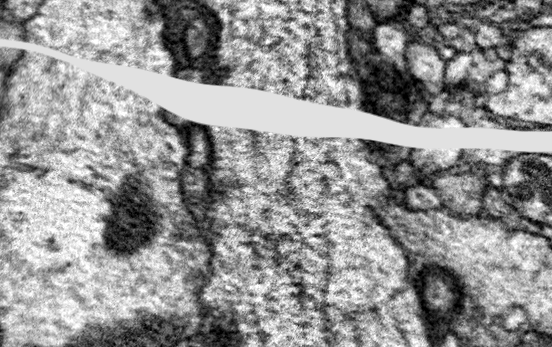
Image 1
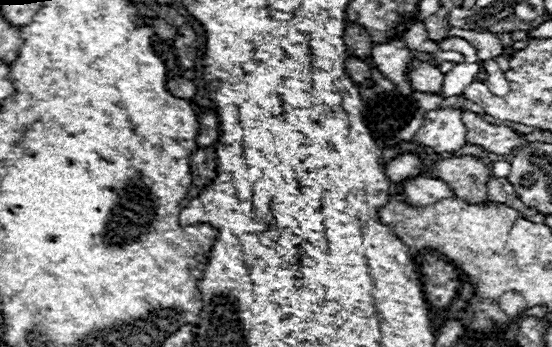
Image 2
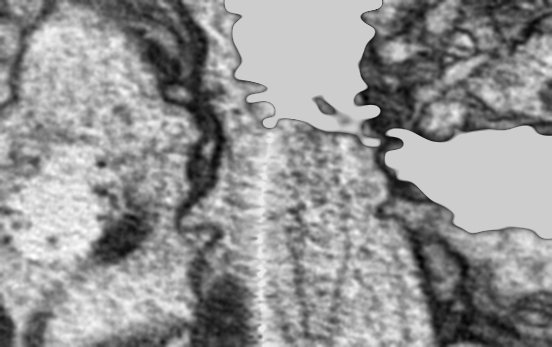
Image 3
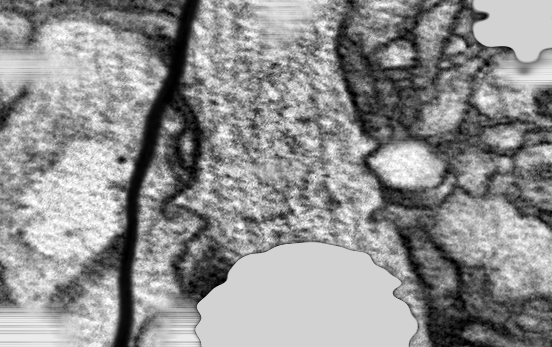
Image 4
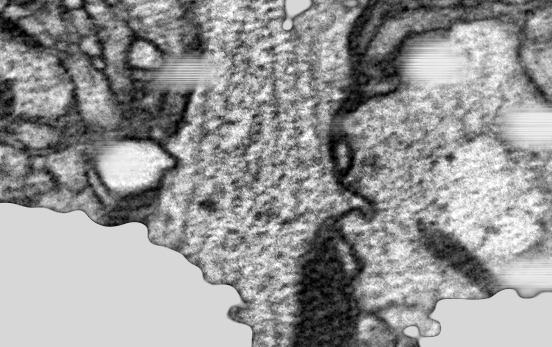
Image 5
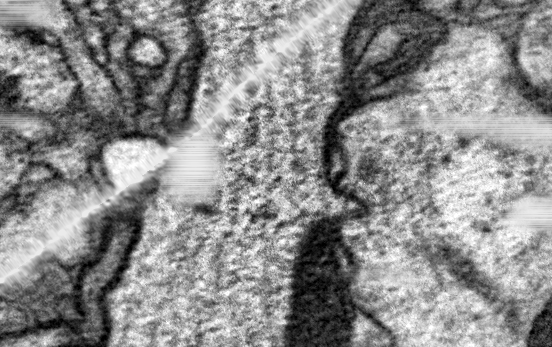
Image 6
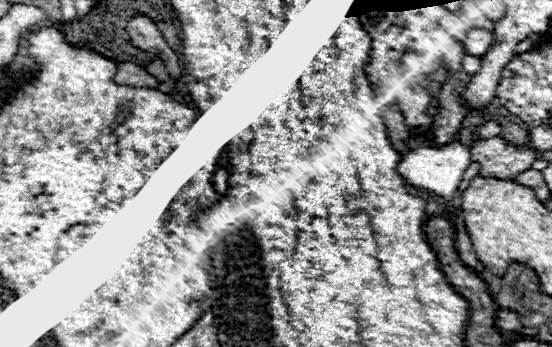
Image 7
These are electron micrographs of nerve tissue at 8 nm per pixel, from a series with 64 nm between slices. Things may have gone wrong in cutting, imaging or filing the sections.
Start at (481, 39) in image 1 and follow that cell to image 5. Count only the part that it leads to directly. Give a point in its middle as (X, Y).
(78, 24)

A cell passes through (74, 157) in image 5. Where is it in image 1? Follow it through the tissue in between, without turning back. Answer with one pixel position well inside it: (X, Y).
(461, 194)

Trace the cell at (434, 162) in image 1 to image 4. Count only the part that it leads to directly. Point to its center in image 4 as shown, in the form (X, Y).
(441, 116)

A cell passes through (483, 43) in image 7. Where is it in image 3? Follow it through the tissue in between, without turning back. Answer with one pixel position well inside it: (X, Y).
(460, 38)

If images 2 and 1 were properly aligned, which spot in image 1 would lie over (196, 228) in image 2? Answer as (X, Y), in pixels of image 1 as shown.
(190, 243)

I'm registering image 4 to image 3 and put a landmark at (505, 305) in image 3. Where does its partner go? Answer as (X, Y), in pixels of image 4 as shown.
(500, 311)

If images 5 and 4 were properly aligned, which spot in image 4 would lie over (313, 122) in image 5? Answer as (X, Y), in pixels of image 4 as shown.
(217, 119)

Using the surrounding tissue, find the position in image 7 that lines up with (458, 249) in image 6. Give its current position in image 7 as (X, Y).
(70, 236)

